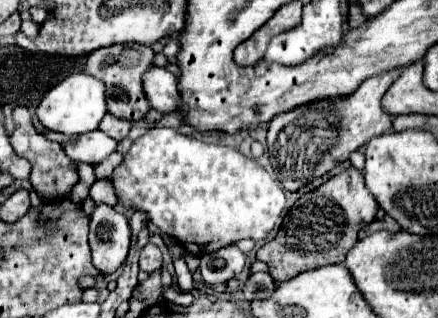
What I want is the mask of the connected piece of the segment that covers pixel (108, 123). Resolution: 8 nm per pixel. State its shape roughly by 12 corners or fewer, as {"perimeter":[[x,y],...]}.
{"perimeter":[[106,114],[100,130],[118,142],[128,136],[132,122]]}

